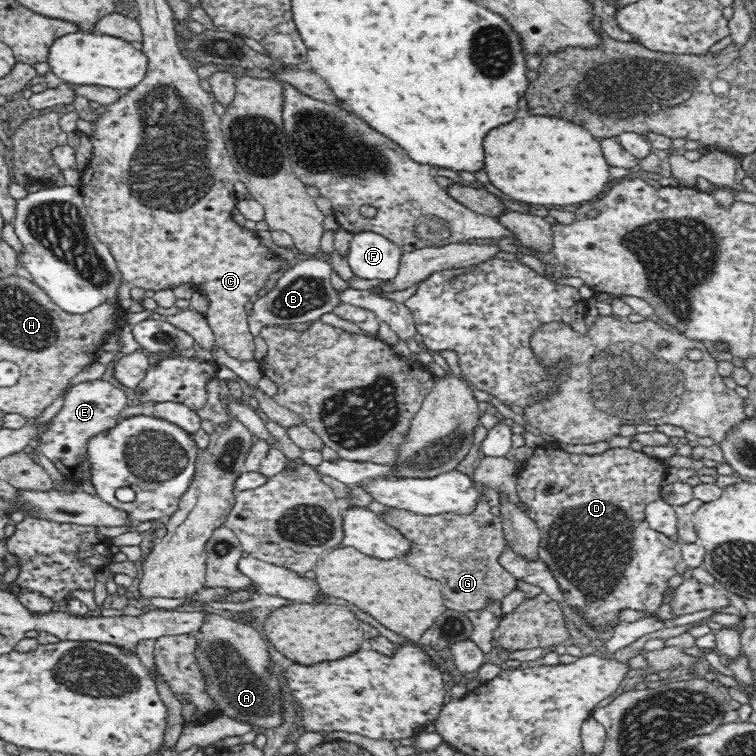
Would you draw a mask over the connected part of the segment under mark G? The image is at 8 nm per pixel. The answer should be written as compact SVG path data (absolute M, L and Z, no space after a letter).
M482 491L478 506L466 516L451 512L424 516L387 507L378 517L408 537L412 548L402 558L419 574L440 582L447 609L462 613L482 611L493 601L501 603L517 588L517 579L499 563L500 553L507 546L502 519L492 514Z

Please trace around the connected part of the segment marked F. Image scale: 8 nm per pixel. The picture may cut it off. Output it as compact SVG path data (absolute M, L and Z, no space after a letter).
M374 232L354 233L346 262L355 276L374 280L392 280L401 263L400 247Z

